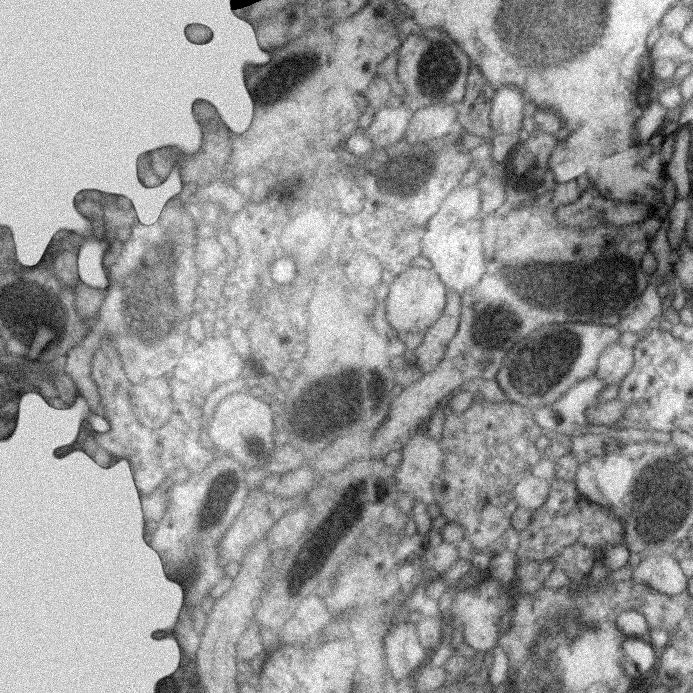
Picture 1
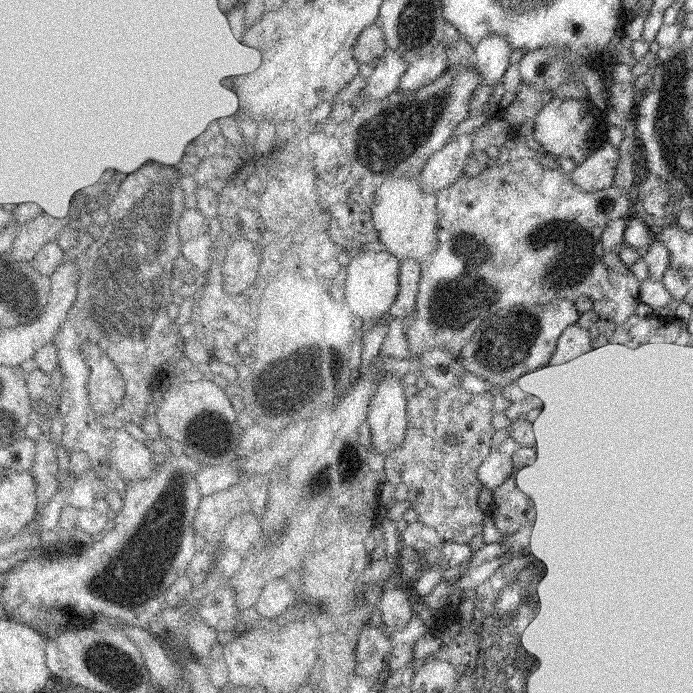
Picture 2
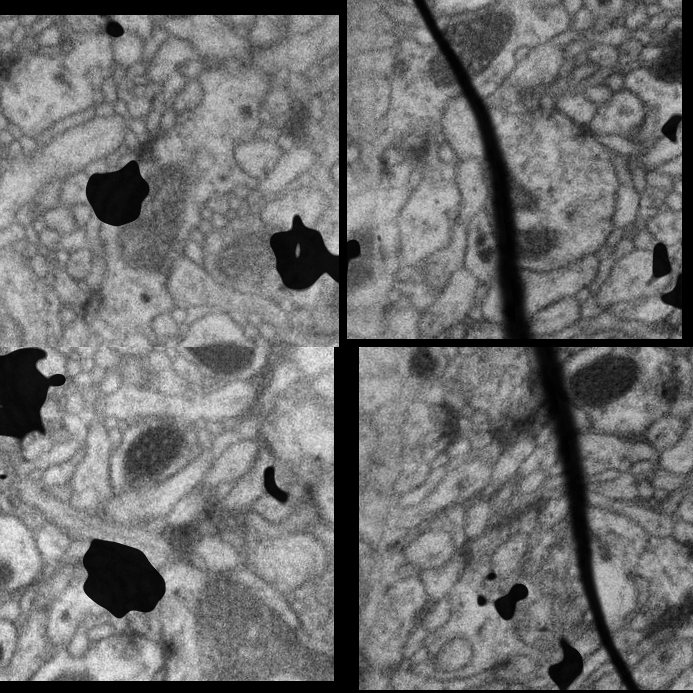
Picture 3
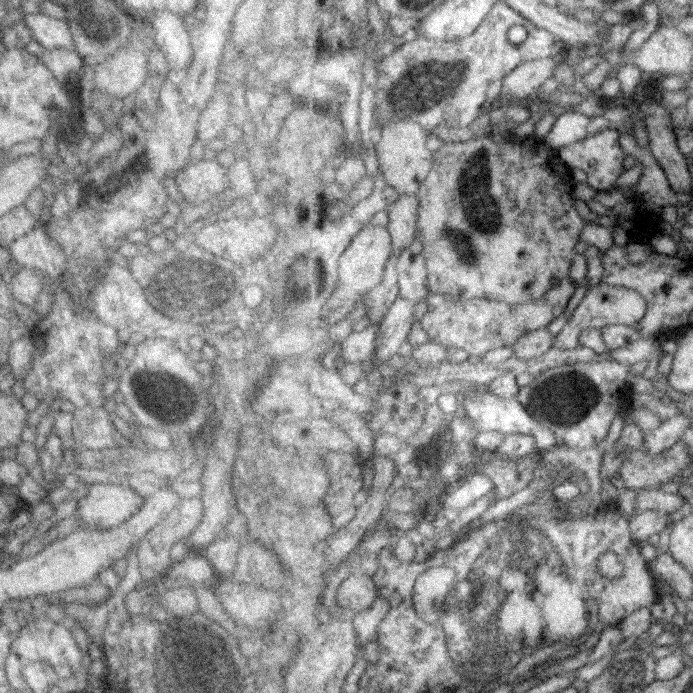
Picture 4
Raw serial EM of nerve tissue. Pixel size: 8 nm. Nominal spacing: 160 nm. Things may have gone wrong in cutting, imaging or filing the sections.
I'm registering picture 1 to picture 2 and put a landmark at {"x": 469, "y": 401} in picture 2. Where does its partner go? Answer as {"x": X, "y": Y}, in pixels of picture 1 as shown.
{"x": 507, "y": 419}

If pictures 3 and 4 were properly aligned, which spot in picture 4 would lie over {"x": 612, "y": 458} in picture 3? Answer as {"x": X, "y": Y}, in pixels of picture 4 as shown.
{"x": 576, "y": 481}

